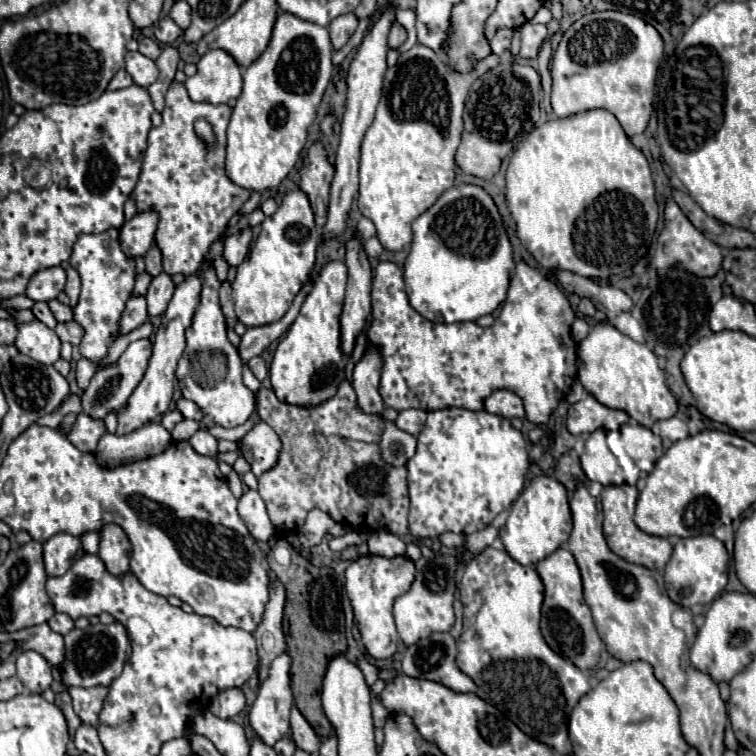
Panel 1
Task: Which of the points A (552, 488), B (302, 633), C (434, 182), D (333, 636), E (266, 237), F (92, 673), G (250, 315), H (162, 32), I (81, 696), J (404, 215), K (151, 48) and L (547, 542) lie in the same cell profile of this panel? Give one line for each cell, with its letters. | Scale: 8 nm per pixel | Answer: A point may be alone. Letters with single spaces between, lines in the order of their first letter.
A L
B D
C J
E G
F
H
I
K

